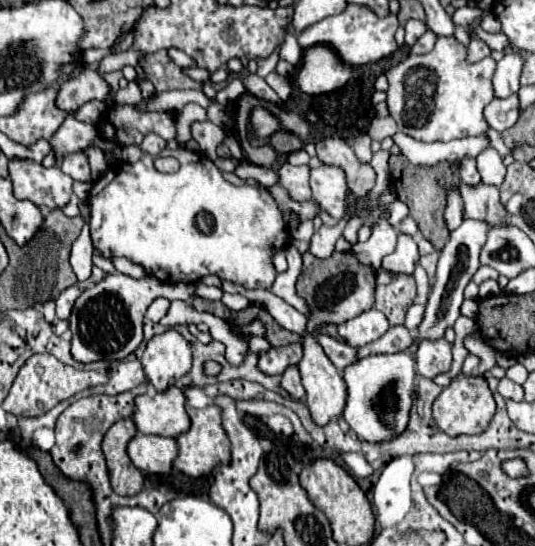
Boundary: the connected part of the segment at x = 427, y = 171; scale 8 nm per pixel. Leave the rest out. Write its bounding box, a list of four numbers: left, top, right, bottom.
[389,154,459,250]

